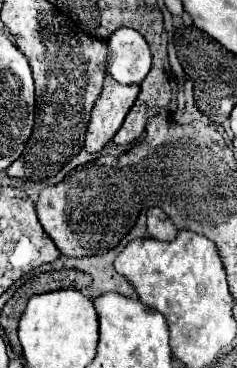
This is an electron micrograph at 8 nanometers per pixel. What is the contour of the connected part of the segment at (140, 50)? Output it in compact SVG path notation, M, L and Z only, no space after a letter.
M120 27L108 39L108 73L118 83L142 83L150 71L150 59L148 43L136 29Z

